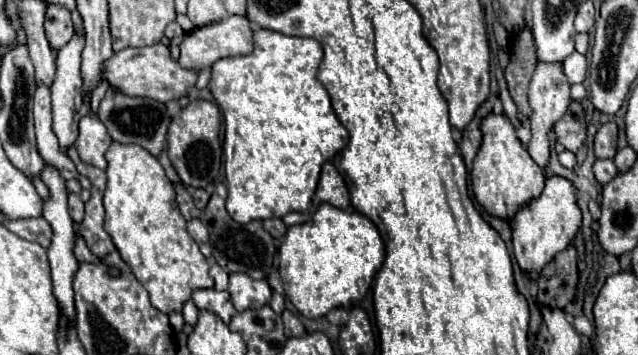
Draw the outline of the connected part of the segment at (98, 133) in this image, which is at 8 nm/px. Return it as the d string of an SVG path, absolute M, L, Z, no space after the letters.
M84 116L80 120L80 136L76 140L76 150L78 156L84 164L96 166L96 168L106 168L106 150L110 148L112 138L108 136L104 124L96 116Z

